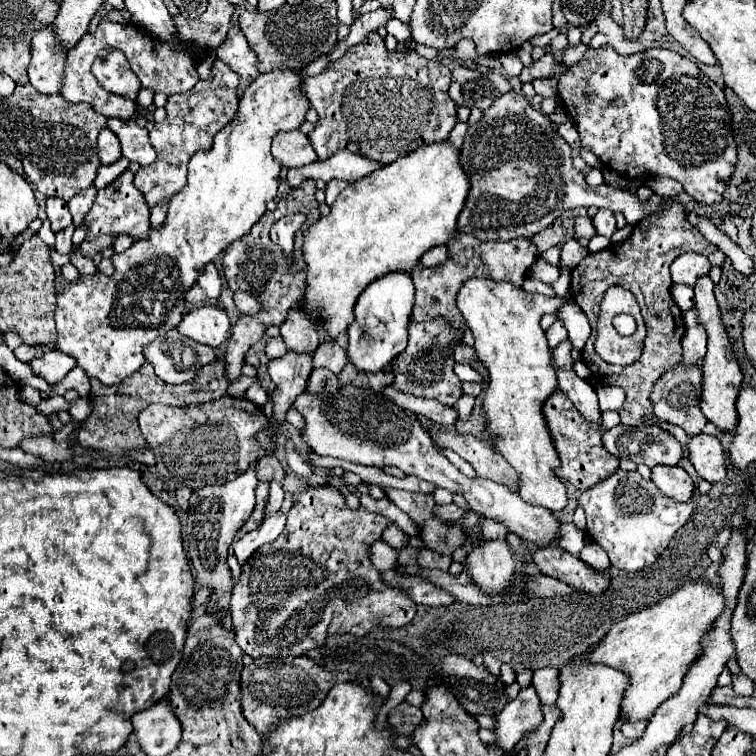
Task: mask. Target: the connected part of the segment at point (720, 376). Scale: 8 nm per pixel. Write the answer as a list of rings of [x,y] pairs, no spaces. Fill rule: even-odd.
[[[702,276],[698,280],[698,284],[694,286],[696,292],[696,320],[700,326],[704,326],[706,334],[708,334],[708,346],[706,346],[706,354],[702,358],[702,400],[700,400],[700,408],[704,412],[704,416],[714,422],[720,430],[734,430],[736,428],[736,398],[740,392],[740,384],[742,384],[742,372],[738,368],[738,362],[734,358],[734,352],[730,348],[730,340],[720,316],[720,306],[714,298],[714,284],[708,276]]]

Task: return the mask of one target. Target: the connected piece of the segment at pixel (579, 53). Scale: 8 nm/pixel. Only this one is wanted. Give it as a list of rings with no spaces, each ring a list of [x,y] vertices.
[[[576,44],[576,46],[566,46],[566,50],[564,50],[564,58],[562,58],[562,62],[566,62],[568,66],[574,66],[578,60],[582,60],[582,56],[584,56],[584,52],[588,50],[588,46],[586,44]]]

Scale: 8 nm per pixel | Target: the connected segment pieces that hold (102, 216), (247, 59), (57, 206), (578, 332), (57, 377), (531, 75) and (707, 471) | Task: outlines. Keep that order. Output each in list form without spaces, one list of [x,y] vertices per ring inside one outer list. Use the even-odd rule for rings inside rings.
[[[126,170],[122,176],[118,176],[114,182],[110,182],[106,188],[98,190],[90,212],[82,220],[82,226],[88,228],[86,230],[86,240],[94,240],[100,234],[116,234],[116,236],[126,234],[134,242],[148,238],[150,206],[144,200],[144,196],[140,194],[140,190],[136,190],[136,186],[132,186],[132,178],[134,178],[134,174],[130,170]]]
[[[232,26],[232,30],[224,38],[224,42],[214,50],[214,54],[224,64],[232,66],[232,70],[240,76],[238,92],[242,96],[242,92],[246,90],[246,86],[258,76],[258,70],[256,70],[256,54],[248,48],[248,42],[246,42],[242,30],[238,26]]]
[[[46,198],[46,216],[54,232],[72,224],[72,214],[68,210],[68,204],[60,198]]]
[[[570,302],[570,304],[566,304],[558,310],[558,318],[564,322],[566,330],[570,332],[568,338],[574,344],[574,348],[582,350],[584,344],[588,342],[588,338],[590,338],[590,332],[592,332],[586,314],[574,302]]]
[[[48,350],[40,358],[32,360],[32,370],[50,384],[60,382],[74,366],[76,362],[72,360],[72,356],[66,356],[60,350]]]
[[[546,52],[540,60],[536,60],[532,66],[524,68],[520,72],[520,80],[522,82],[532,82],[536,78],[550,78],[550,76],[556,76],[560,78],[568,68],[564,64],[558,64],[552,56],[552,52]]]
[[[708,434],[692,436],[688,442],[688,458],[702,480],[708,480],[712,484],[724,482],[726,478],[724,450],[716,436]]]

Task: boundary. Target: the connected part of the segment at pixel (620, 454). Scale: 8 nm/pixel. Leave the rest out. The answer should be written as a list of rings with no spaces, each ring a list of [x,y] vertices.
[[[614,426],[602,434],[604,448],[616,458],[630,458],[636,464],[678,466],[684,450],[680,442],[660,426]]]

